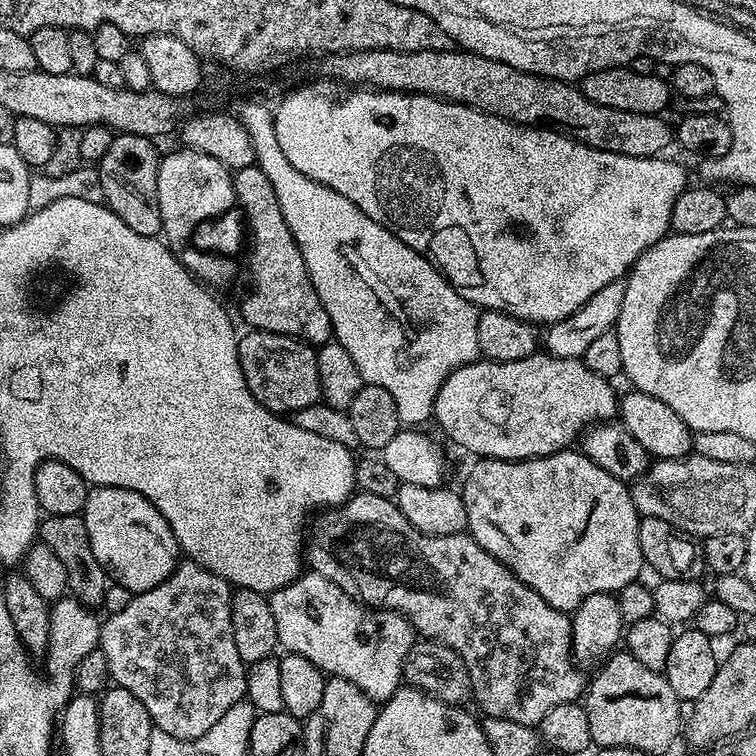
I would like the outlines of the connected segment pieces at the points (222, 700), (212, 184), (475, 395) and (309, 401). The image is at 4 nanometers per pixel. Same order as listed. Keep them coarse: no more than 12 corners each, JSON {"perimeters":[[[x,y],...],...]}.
{"perimeters":[[[181,562],[105,615],[109,677],[201,740],[246,696],[233,585]],[[193,148],[158,170],[162,236],[191,237],[236,204],[233,173]],[[538,350],[442,382],[435,423],[476,458],[573,447],[609,377]],[[248,330],[238,362],[277,414],[321,403],[316,348]]]}

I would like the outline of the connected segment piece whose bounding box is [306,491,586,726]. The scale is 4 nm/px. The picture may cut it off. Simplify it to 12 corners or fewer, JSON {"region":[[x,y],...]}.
{"region":[[395,499],[321,511],[306,564],[466,662],[484,716],[579,701],[571,615]]}

